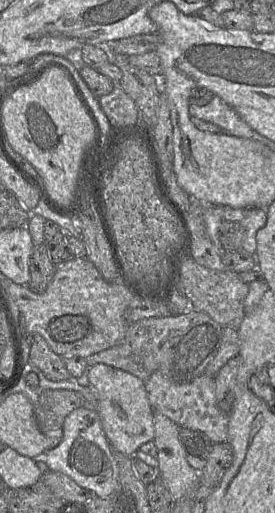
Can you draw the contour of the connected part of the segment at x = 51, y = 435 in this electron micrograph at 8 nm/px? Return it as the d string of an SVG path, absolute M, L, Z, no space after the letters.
M33 372L27 375L26 382L37 394L37 400L32 403L34 417L39 430L49 441L49 449L52 449L63 438L65 418L82 406L81 395L74 390L42 389Z

